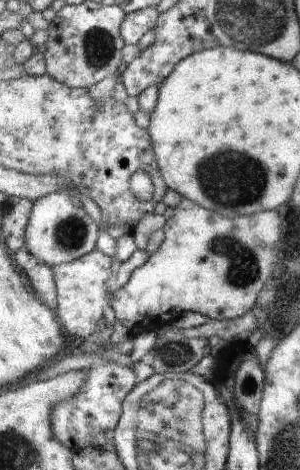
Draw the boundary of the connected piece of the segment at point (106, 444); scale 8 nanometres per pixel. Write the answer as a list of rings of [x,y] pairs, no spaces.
[[[120,363],[91,369],[83,392],[77,398],[58,404],[54,408],[53,428],[57,438],[76,453],[89,445],[115,450],[116,434],[124,411],[125,399],[138,384],[139,378],[133,368]]]

